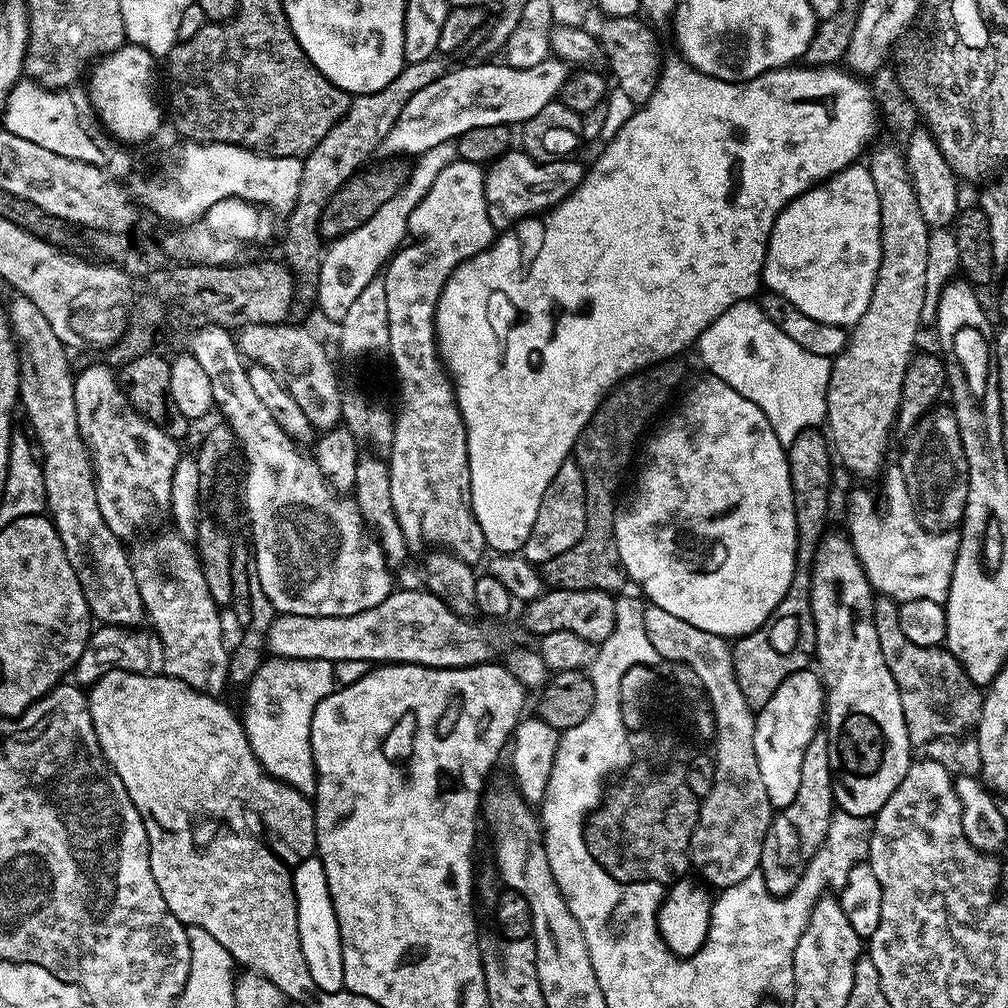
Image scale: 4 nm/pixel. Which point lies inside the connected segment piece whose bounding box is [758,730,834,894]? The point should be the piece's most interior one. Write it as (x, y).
(797, 831)

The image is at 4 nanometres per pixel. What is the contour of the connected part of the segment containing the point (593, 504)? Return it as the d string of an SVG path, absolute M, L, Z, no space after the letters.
M679 359L666 360L662 364L654 364L643 372L635 372L628 379L620 381L608 397L600 403L600 408L590 418L590 422L582 430L576 440L574 459L584 475L586 486L586 506L588 507L588 525L584 538L566 554L558 554L558 558L550 558L542 566L543 579L552 588L562 590L602 590L613 594L619 593L626 584L626 573L622 566L622 558L618 554L616 541L616 491L624 480L624 471L632 460L632 447L641 439L640 431L644 423L663 406L671 394L672 388L683 385L684 368Z

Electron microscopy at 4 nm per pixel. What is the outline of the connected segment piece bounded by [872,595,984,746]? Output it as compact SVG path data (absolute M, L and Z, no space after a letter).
M889 596L875 597L872 613L874 626L878 630L878 646L882 646L882 658L886 666L890 666L890 674L894 674L894 682L898 686L898 694L902 698L902 714L906 718L906 730L913 746L927 746L931 740L947 736L963 737L971 733L980 722L984 692L962 670L962 666L943 647L927 648L914 646L906 634L902 634L902 626L898 622L900 604Z

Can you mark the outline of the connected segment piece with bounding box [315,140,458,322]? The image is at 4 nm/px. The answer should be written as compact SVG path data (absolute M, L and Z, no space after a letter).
M451 140L442 142L438 146L430 146L430 150L426 150L418 157L420 176L416 170L409 171L408 180L402 186L402 190L398 190L398 194L394 194L394 198L390 198L386 206L381 206L378 214L374 214L374 218L362 222L358 230L350 230L350 234L327 245L320 262L315 299L315 303L320 304L320 312L326 319L340 322L345 318L346 310L353 305L358 294L361 294L371 280L382 272L388 261L405 243L408 236L408 219L414 206L418 206L418 202L422 202L422 198L426 196L426 190L434 186L436 175L442 174L442 170L446 170L446 166L450 166L457 158L456 145Z

